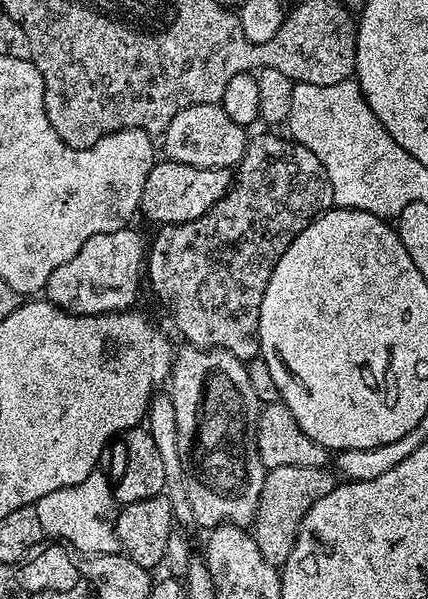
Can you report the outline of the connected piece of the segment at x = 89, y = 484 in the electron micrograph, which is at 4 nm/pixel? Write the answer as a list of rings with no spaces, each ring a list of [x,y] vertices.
[[[98,470],[87,474],[83,482],[43,494],[36,503],[40,525],[50,541],[69,545],[87,556],[111,556],[118,551],[117,513],[119,505],[113,497],[111,480]]]

